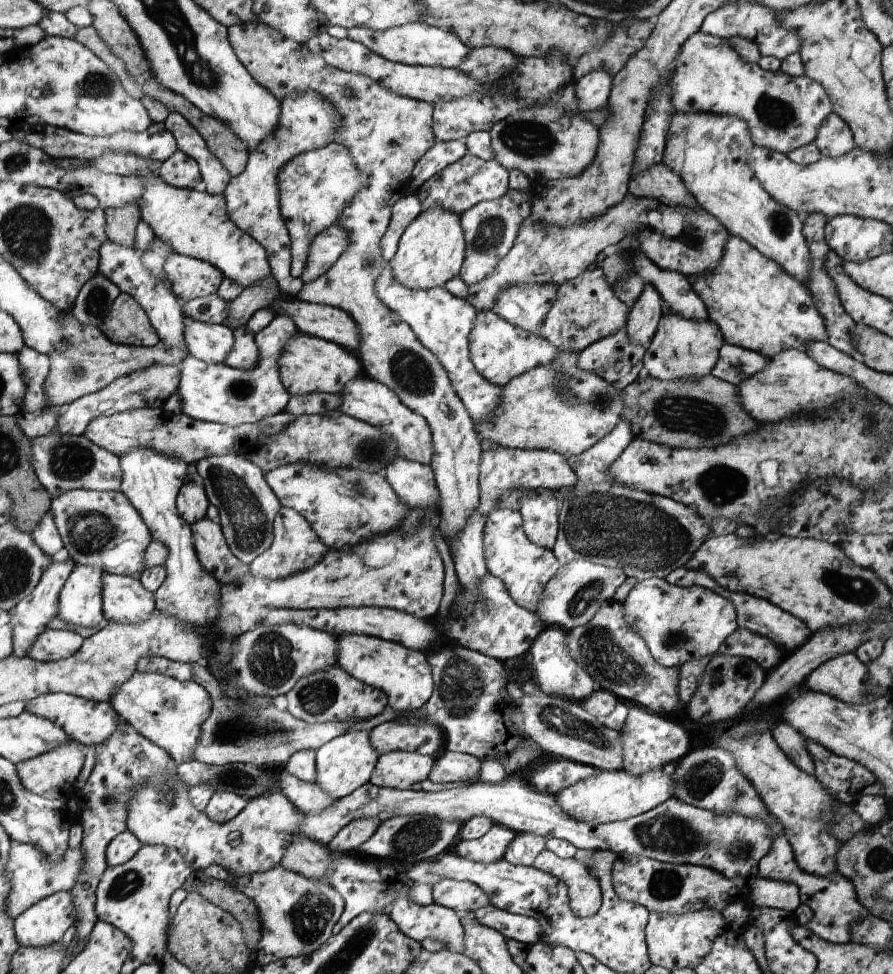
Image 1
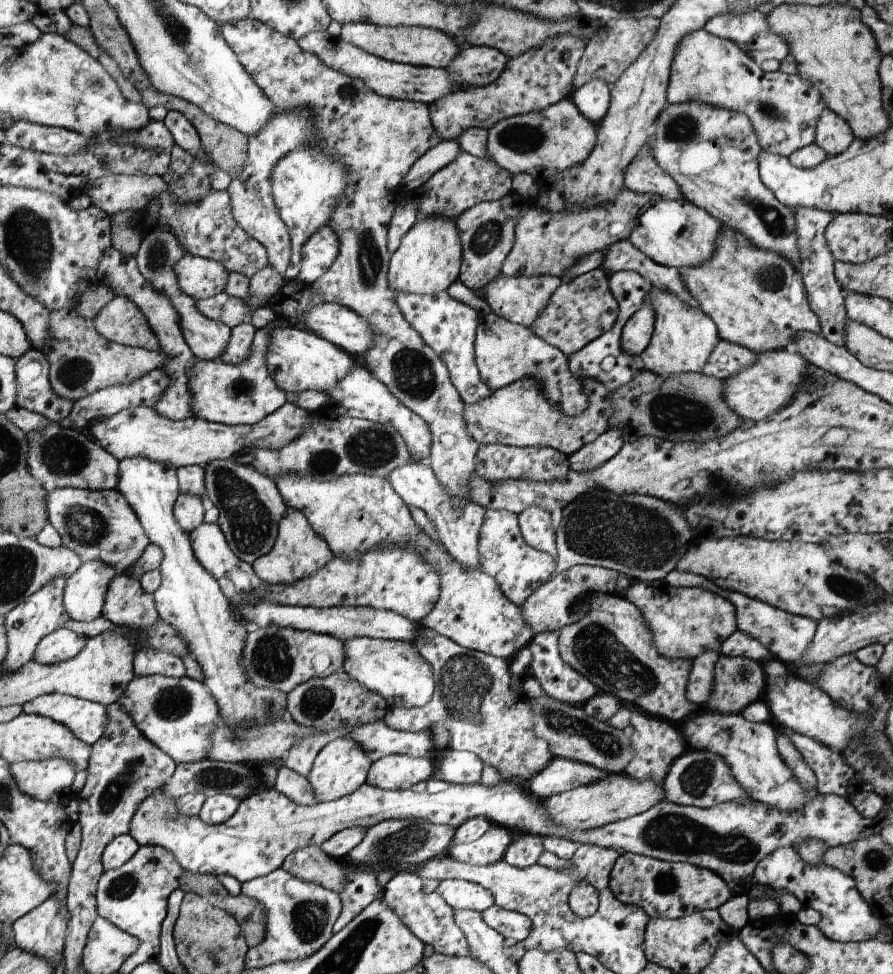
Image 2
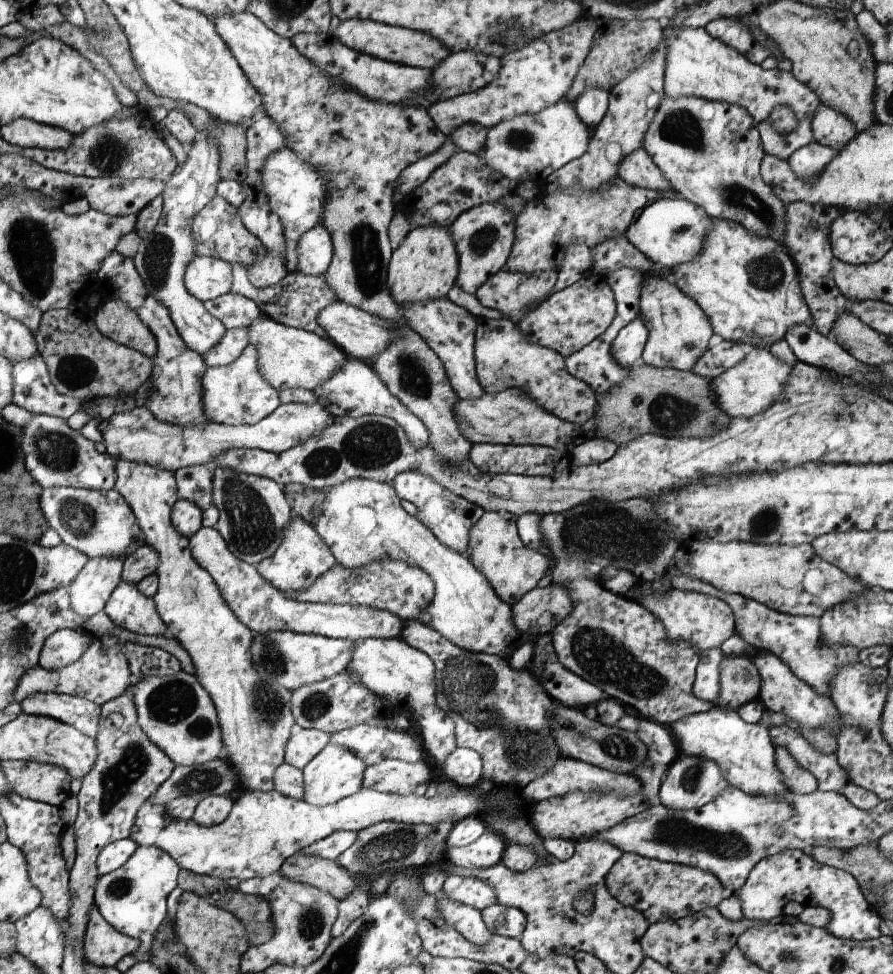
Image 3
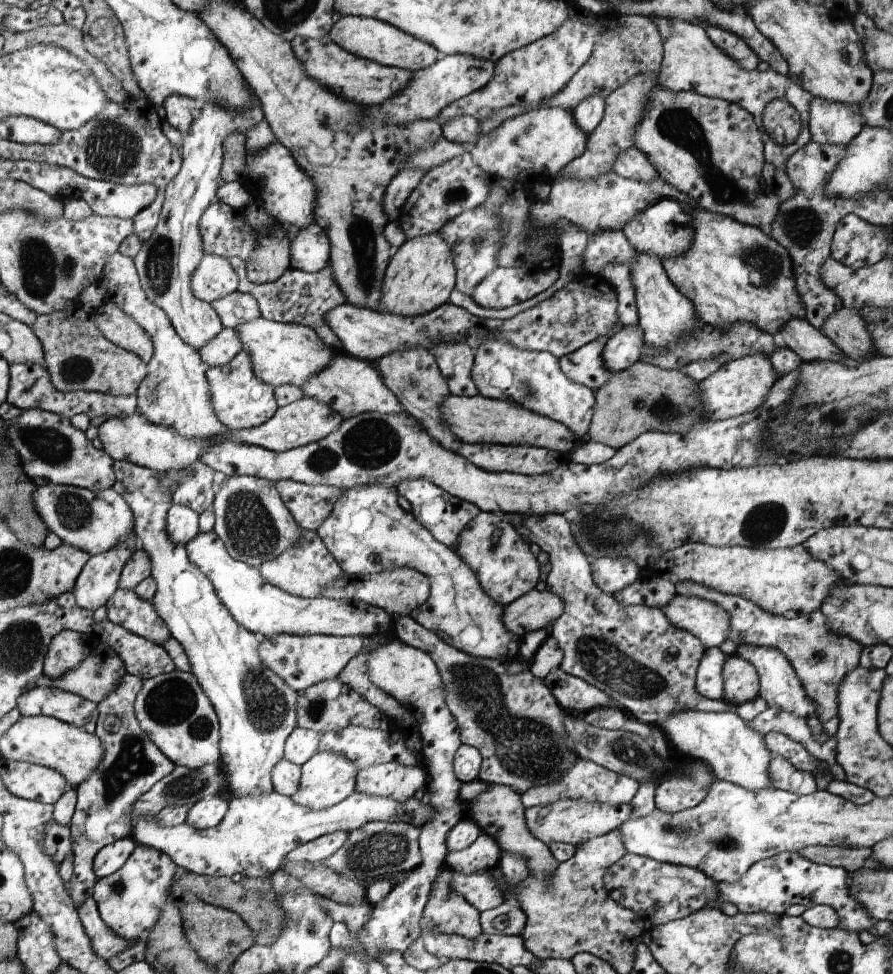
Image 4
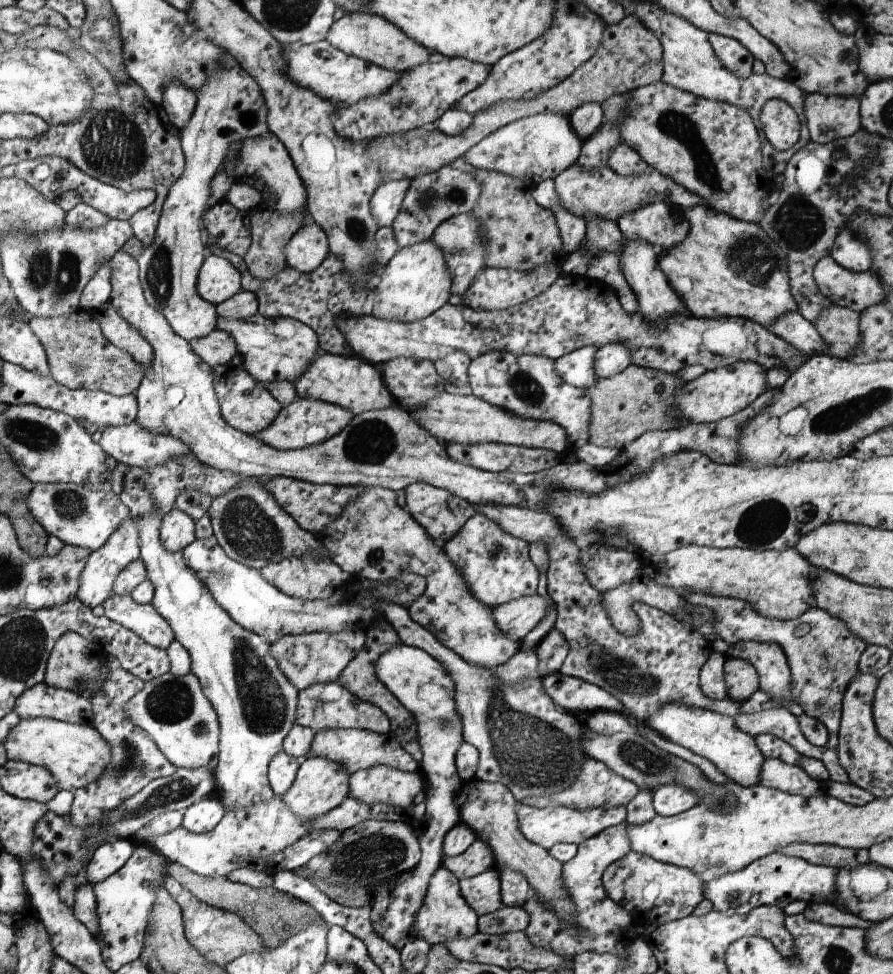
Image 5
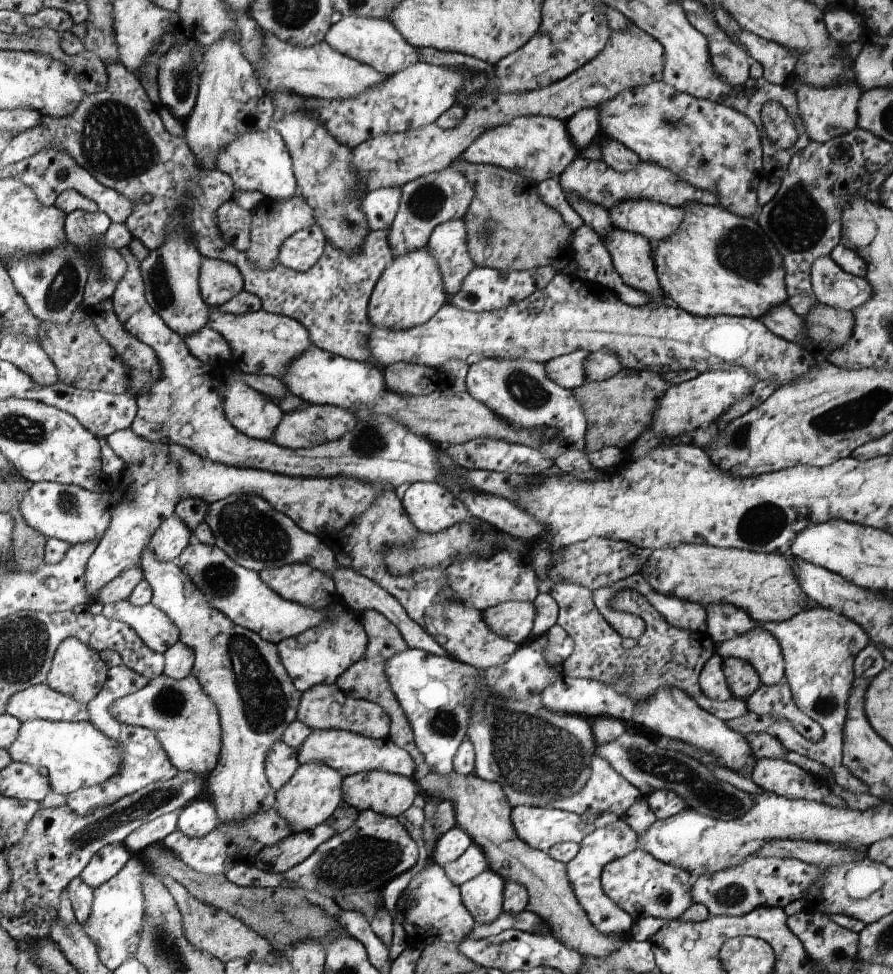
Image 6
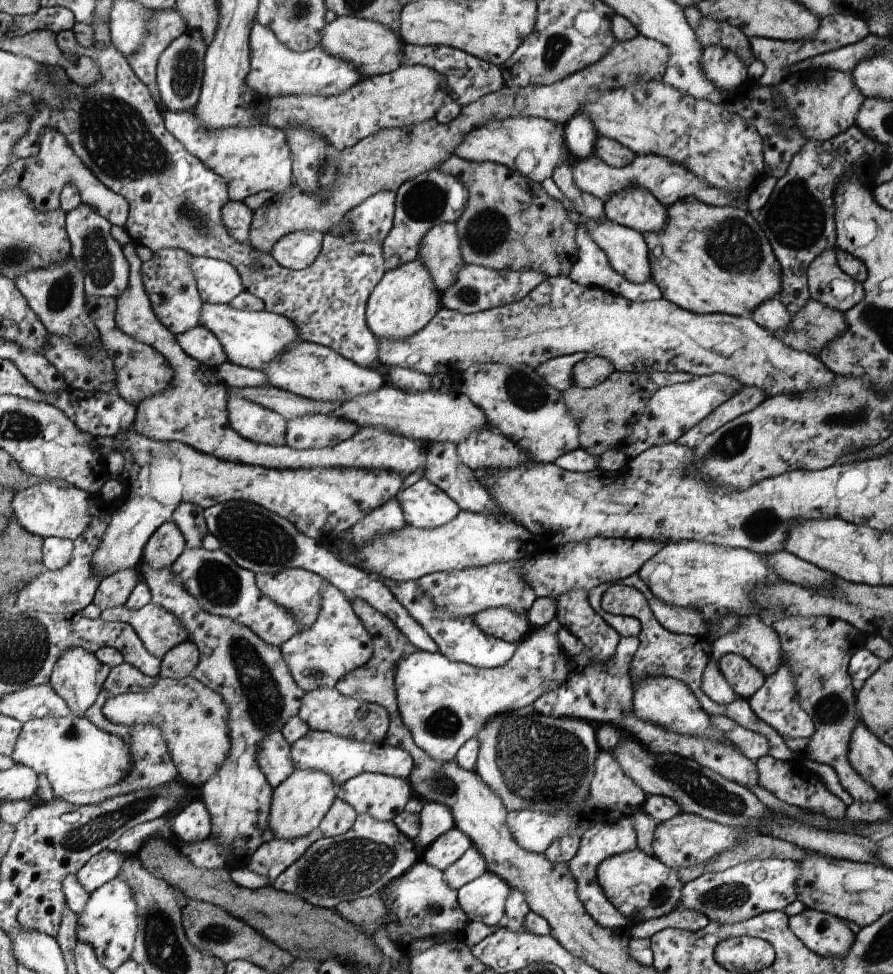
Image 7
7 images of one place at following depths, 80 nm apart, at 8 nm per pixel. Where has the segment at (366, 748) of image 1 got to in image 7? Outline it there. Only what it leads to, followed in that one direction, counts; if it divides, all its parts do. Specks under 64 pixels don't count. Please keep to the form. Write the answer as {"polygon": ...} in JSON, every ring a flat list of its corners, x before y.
{"polygon":[[301,769,292,773,273,788,266,826,275,839,292,841,317,829,324,814,335,800,335,783,323,771]]}

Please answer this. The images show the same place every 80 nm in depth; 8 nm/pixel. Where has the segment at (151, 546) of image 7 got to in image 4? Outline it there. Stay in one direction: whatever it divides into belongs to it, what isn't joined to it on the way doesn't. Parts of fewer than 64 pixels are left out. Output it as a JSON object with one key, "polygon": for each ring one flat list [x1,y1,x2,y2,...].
{"polygon":[[175,503,171,504,168,508,164,529,173,544,184,546,196,536,198,533,197,516,196,511,190,508]]}

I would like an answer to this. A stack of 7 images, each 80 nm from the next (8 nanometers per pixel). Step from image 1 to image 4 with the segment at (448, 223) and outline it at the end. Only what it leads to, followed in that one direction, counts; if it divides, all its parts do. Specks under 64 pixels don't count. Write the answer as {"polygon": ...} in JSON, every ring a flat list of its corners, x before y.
{"polygon":[[436,233,407,239,399,249,391,252,391,260,384,270,379,313,416,317,448,302,455,285,452,253]]}

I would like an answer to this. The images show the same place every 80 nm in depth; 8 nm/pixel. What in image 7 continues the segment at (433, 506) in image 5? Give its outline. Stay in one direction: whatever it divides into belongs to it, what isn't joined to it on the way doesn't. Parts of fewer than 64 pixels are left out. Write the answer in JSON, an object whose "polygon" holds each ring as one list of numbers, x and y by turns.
{"polygon":[[425,478,400,490,395,498,400,504,406,524,422,529,444,525,460,512,455,500]]}

